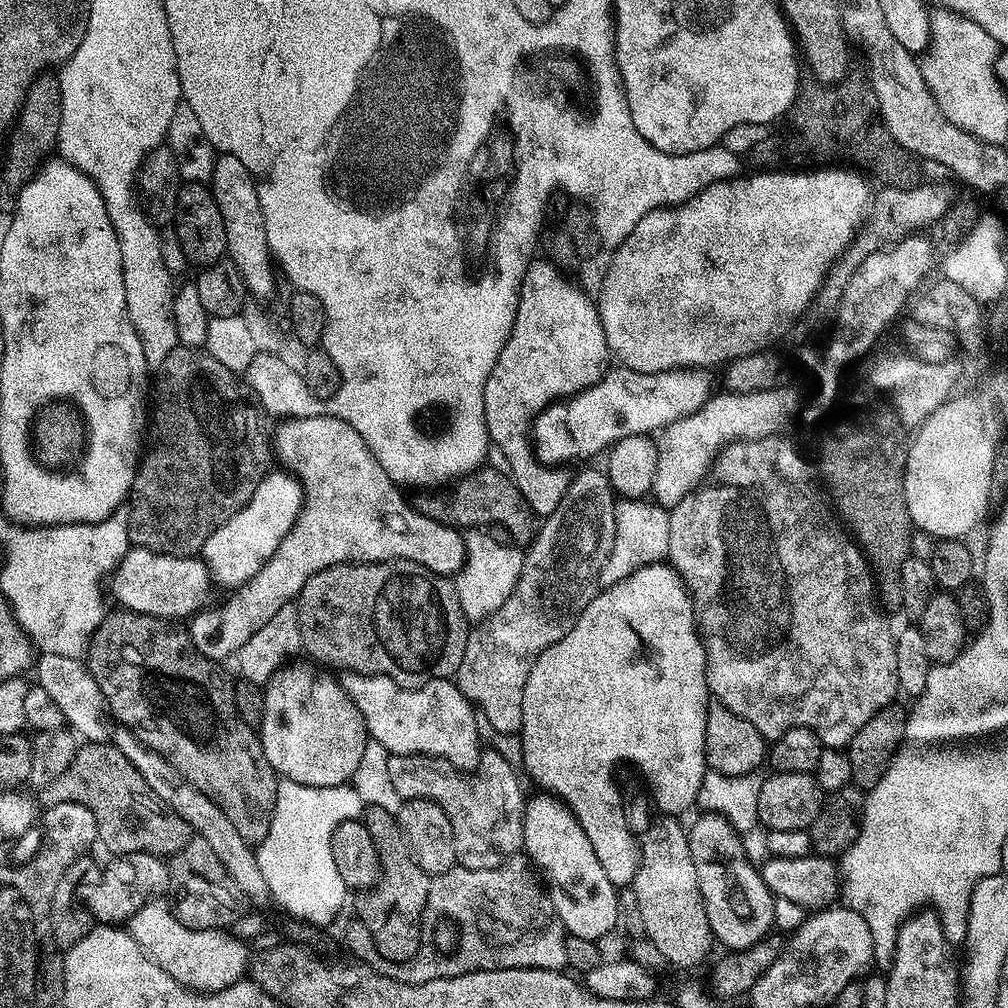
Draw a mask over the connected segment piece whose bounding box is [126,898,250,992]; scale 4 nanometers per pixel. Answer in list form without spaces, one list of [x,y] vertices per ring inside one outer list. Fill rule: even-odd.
[[[153,898],[148,903],[143,904],[131,920],[127,921],[126,930],[138,942],[141,952],[153,960],[158,967],[166,970],[170,978],[174,978],[185,988],[190,988],[194,992],[217,992],[226,990],[226,986],[234,986],[239,980],[245,979],[250,968],[250,955],[248,956],[249,945],[232,935],[231,931],[219,928],[187,928],[181,920],[176,917],[175,911],[171,907],[164,905],[165,901],[160,898]]]

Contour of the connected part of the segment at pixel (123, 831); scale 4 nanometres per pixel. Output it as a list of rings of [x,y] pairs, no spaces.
[[[84,742],[76,749],[74,762],[66,768],[65,773],[54,778],[54,782],[43,785],[44,804],[51,805],[62,802],[74,802],[86,806],[97,823],[99,843],[105,844],[117,857],[126,854],[154,854],[161,858],[171,858],[194,839],[192,828],[178,818],[154,795],[150,786],[146,786],[146,778],[134,770],[130,758],[119,752],[111,742]]]

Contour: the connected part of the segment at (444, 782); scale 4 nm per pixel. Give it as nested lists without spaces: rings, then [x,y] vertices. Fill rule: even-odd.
[[[495,750],[481,751],[479,762],[471,770],[458,769],[440,756],[391,755],[389,758],[390,783],[402,800],[429,800],[442,806],[446,818],[450,818],[450,826],[454,826],[457,853],[461,857],[473,856],[476,862],[507,858],[524,847],[526,795],[520,789],[516,771]]]

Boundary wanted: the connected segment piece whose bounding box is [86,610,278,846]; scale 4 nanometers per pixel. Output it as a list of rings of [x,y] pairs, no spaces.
[[[116,610],[116,613],[105,615],[104,621],[98,626],[98,630],[93,634],[91,640],[88,641],[88,651],[86,653],[86,667],[88,673],[94,678],[94,682],[100,688],[100,694],[103,703],[117,716],[119,723],[135,734],[144,745],[150,750],[154,750],[158,754],[162,754],[162,758],[166,758],[178,770],[178,774],[182,774],[182,778],[186,778],[186,782],[190,782],[198,790],[202,790],[202,794],[206,794],[206,798],[210,798],[222,810],[222,814],[226,814],[226,818],[230,818],[230,822],[234,825],[234,830],[238,830],[238,834],[242,834],[242,838],[249,844],[256,846],[260,841],[266,838],[268,827],[272,821],[272,811],[276,805],[276,786],[278,777],[275,770],[270,766],[270,762],[266,758],[266,754],[260,745],[260,738],[257,729],[246,726],[246,722],[242,722],[242,718],[238,714],[238,710],[234,706],[234,694],[232,693],[233,681],[227,680],[222,673],[219,672],[217,665],[213,661],[207,660],[205,656],[201,656],[195,648],[192,647],[192,639],[188,637],[187,631],[178,629],[171,623],[159,620],[156,616],[147,616],[141,612],[129,612],[127,610]]]

